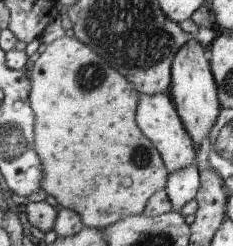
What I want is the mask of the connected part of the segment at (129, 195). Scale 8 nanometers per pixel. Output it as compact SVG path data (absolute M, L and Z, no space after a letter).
M63 36L51 44L47 45L45 52L41 52L41 56L35 60L33 68L31 68L31 77L29 78L32 90L30 91L30 106L34 114L34 144L35 151L43 164L43 180L41 180L41 189L43 189L54 204L59 204L64 209L70 209L79 214L84 226L101 229L104 226L110 226L128 218L129 216L141 215L147 207L147 202L151 196L159 190L166 189L167 180L169 178L167 168L157 152L157 148L153 146L153 142L139 130L135 114L137 114L137 104L141 100L141 94L135 90L135 86L120 74L119 71L113 70L103 56L100 56L88 44L84 44L77 38L69 38Z

